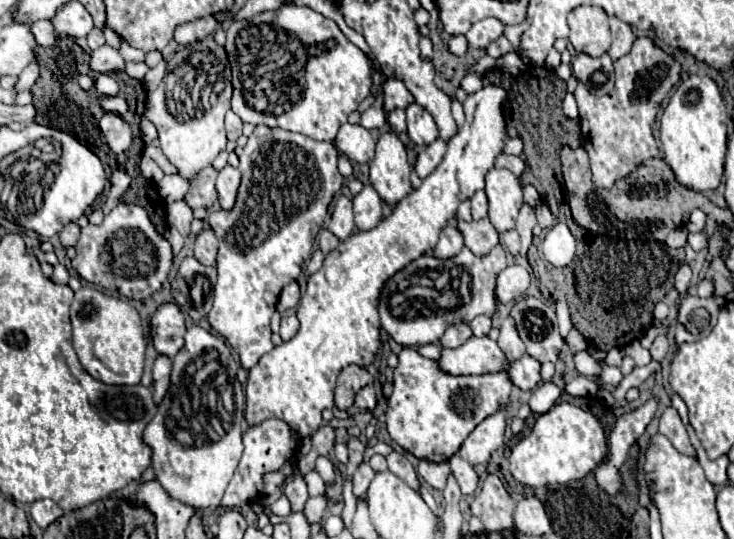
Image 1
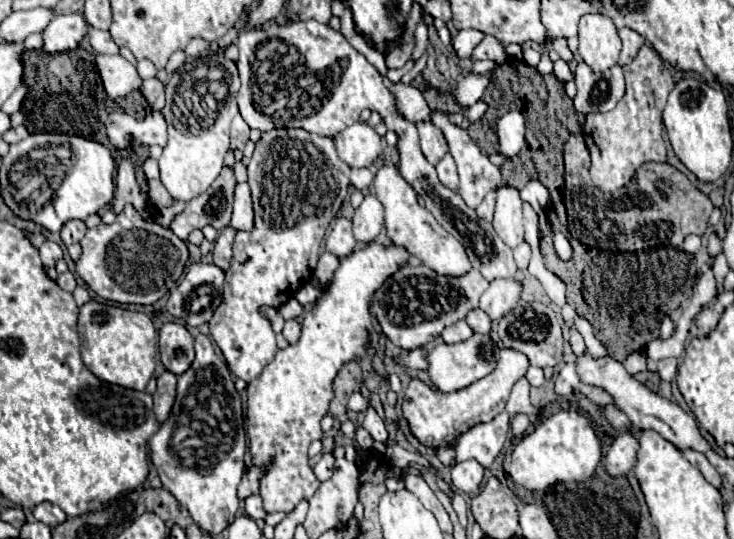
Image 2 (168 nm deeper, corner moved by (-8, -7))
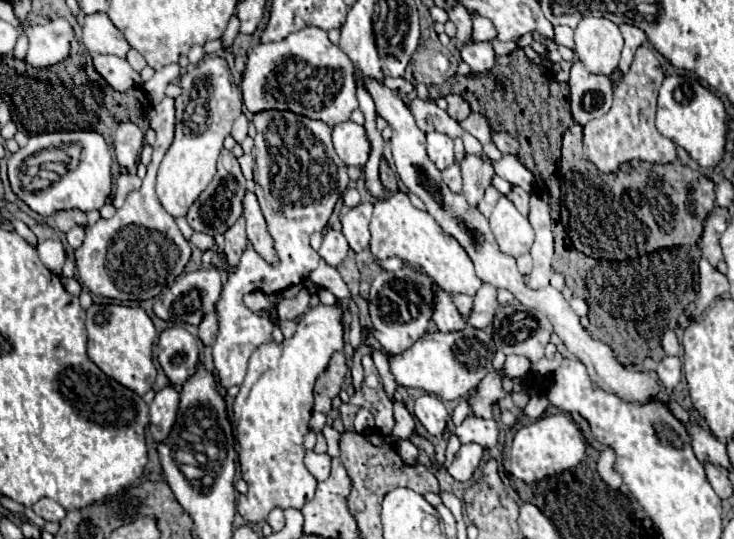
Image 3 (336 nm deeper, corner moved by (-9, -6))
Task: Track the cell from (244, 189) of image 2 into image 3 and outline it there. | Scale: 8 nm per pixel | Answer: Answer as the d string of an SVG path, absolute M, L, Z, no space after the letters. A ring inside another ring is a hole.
M248 191L248 193L244 195L242 207L244 207L248 241L254 245L254 249L256 249L266 261L276 263L278 257L276 257L274 247L272 247L272 237L270 237L268 231L266 231L266 221L264 221L264 215L262 215L262 211L260 211L260 205L258 205L258 201L256 201L256 195Z

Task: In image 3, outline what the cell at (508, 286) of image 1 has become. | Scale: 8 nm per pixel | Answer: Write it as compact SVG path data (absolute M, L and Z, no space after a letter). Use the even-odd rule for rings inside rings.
M484 283L476 295L474 295L474 309L468 317L468 323L472 327L478 327L478 329L484 329L486 325L492 323L496 311L498 311L498 289L490 283Z

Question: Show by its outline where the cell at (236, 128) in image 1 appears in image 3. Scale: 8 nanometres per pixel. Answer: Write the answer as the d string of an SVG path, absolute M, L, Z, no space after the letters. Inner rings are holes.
M240 115L236 121L234 121L234 127L232 127L232 137L236 139L236 143L242 143L248 135L248 119L246 115Z

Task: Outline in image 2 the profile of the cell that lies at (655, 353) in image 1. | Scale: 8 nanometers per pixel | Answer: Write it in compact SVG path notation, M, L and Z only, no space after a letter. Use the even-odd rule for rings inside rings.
M663 358L657 362L657 366L659 366L657 372L659 372L661 380L671 382L675 378L675 374L677 374L677 360L675 358Z

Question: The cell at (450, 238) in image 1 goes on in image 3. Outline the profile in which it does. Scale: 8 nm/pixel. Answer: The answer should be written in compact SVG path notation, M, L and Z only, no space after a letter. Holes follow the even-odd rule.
M402 189L394 191L390 197L374 203L370 231L372 231L370 249L372 249L374 257L388 259L394 255L408 263L416 263L434 279L434 283L440 289L444 289L448 293L474 295L478 291L478 287L482 285L482 281L474 273L474 265L470 263L470 257L460 247L460 243L454 237L446 235L440 229L440 225L426 211L418 211L410 203L408 193Z

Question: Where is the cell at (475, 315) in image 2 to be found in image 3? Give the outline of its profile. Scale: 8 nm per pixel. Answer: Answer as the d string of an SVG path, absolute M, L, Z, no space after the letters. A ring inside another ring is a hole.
M454 295L452 297L452 301L454 301L454 305L456 305L456 309L460 311L460 315L470 315L470 311L472 311L472 297L470 295Z

